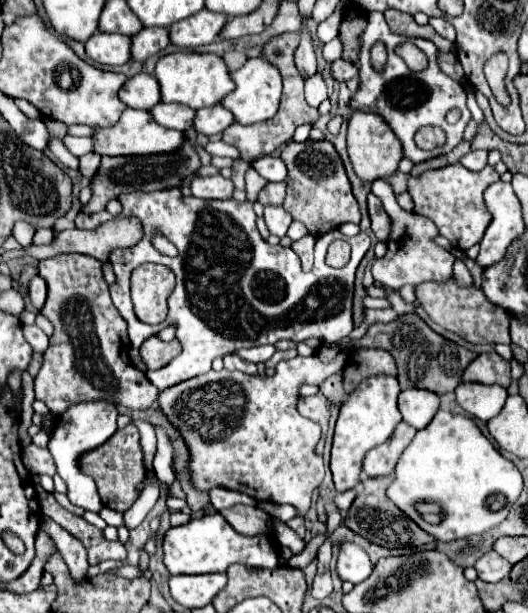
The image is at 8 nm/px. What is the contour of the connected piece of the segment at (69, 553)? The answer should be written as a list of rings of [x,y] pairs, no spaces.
[[[42,518],[40,530],[46,530],[54,538],[56,548],[62,560],[66,562],[72,580],[76,584],[84,582],[88,572],[88,560],[86,560],[86,548],[78,542],[78,538],[74,538],[72,534],[66,534],[66,530],[62,530],[62,526],[58,526],[52,518]]]

